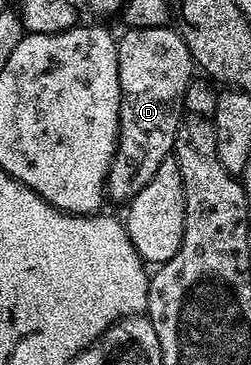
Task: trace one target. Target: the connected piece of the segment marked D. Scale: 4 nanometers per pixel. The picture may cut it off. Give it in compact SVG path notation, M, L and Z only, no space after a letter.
M168 24L146 29L126 28L125 34L116 38L121 106L117 152L113 154L107 182L110 202L132 201L147 183L151 183L151 175L155 175L159 163L173 152L195 66L187 43L176 28L171 28Z

